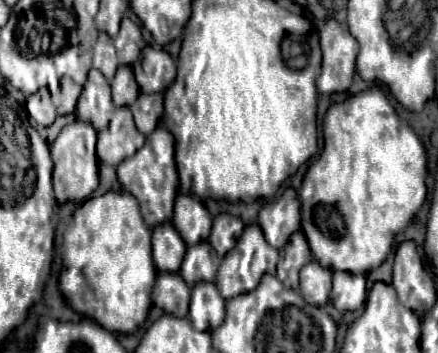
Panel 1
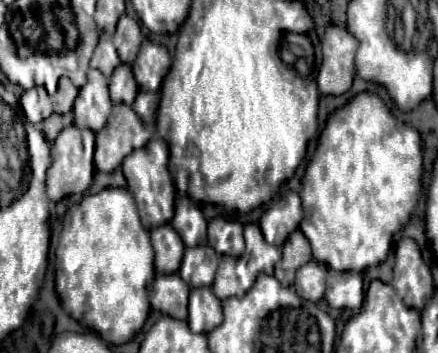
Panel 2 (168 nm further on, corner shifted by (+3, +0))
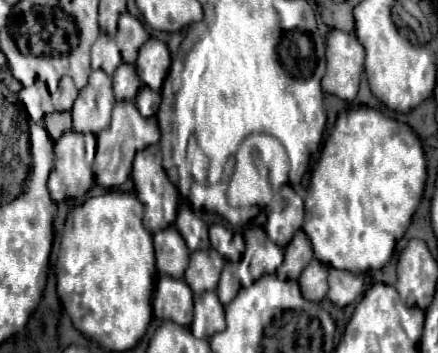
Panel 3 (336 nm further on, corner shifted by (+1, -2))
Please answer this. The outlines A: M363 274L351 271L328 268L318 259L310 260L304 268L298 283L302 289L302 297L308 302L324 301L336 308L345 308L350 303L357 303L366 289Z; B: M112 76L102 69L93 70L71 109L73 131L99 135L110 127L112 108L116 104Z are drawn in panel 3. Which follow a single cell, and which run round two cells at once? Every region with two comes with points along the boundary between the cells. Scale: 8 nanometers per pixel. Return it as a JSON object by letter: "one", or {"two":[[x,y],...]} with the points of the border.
{"A":{"two":[[329,268],[326,277],[328,285],[326,300]]},"B":"one"}

